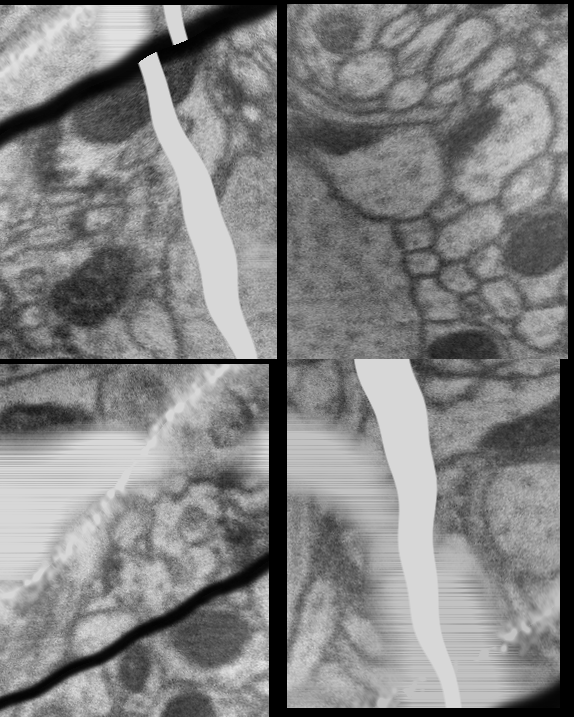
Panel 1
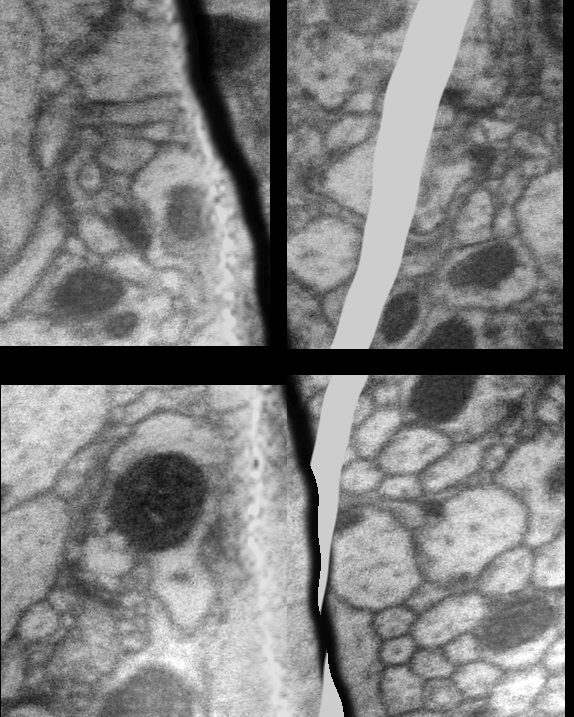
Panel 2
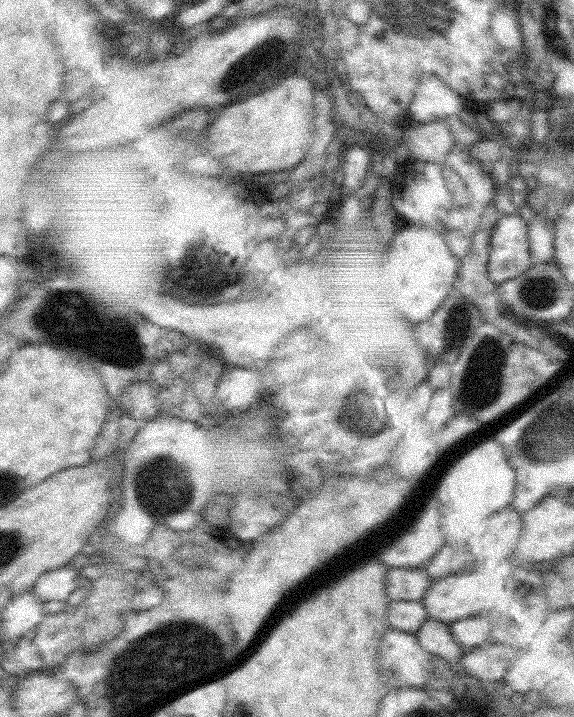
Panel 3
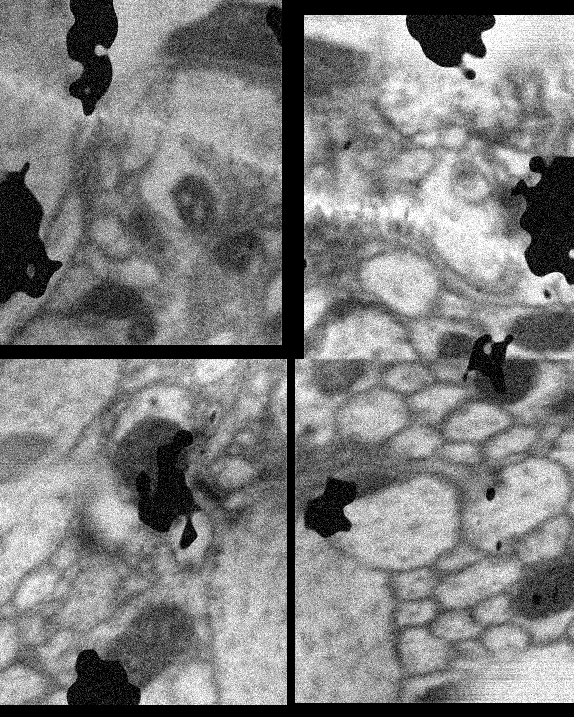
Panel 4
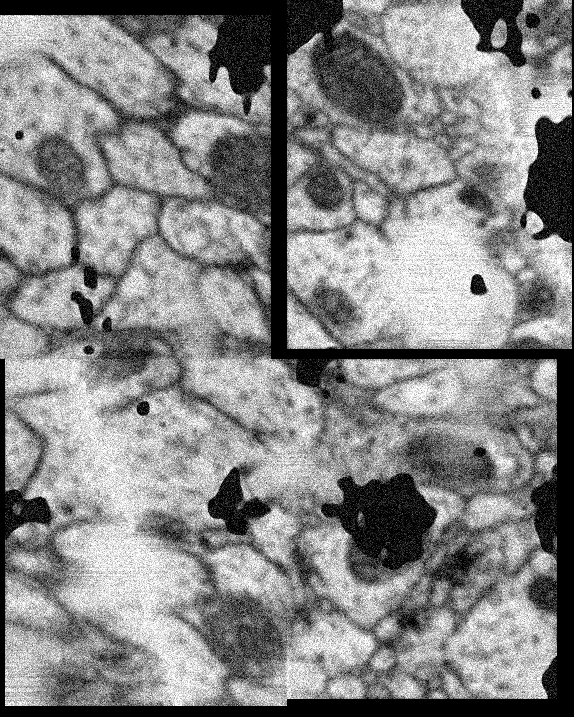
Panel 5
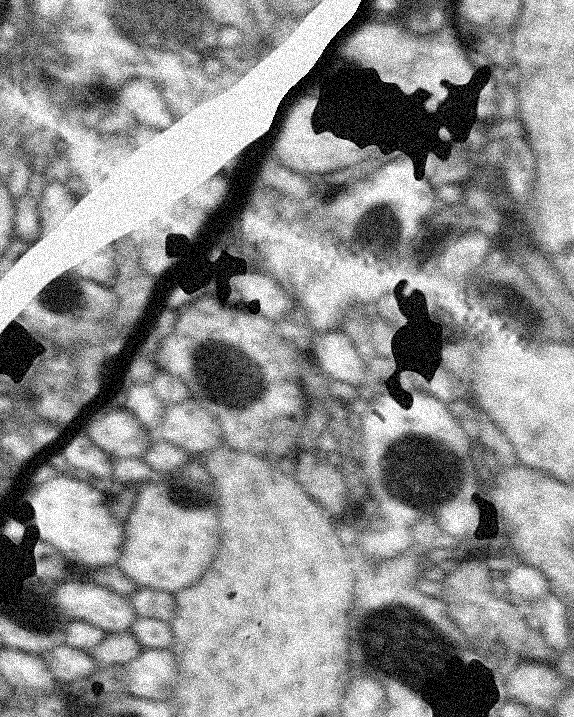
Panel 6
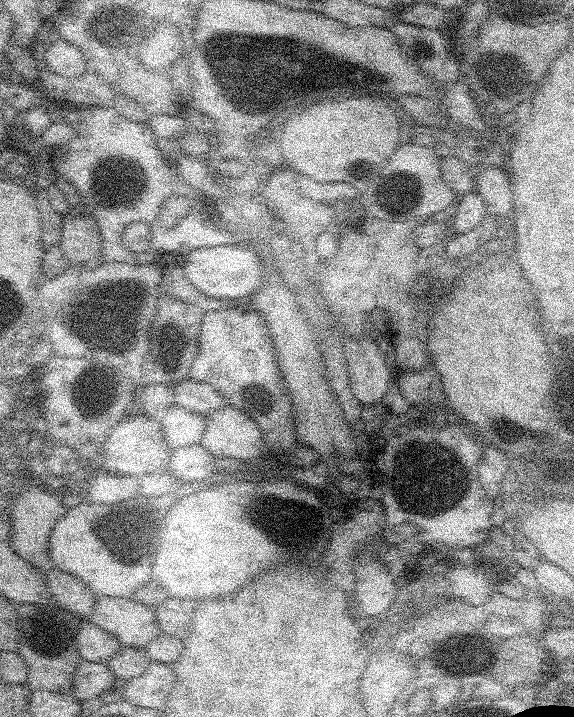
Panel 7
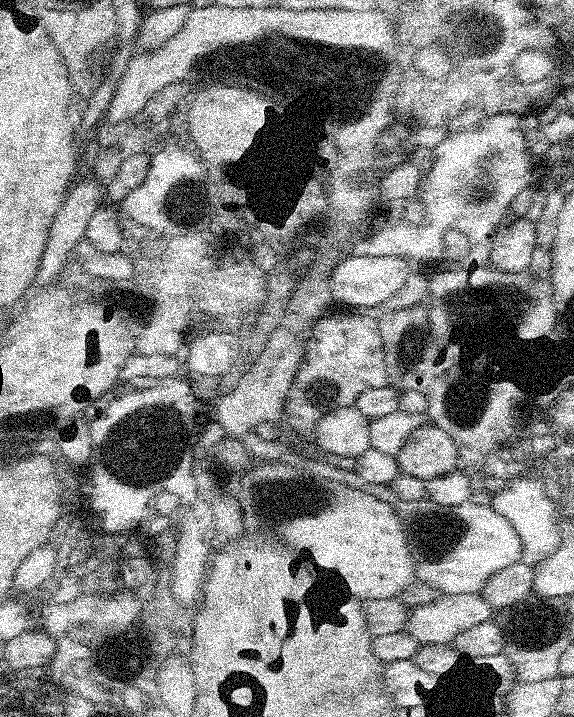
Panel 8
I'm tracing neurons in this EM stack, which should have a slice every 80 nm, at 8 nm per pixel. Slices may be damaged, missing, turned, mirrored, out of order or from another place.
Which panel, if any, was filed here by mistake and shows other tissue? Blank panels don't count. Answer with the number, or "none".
5

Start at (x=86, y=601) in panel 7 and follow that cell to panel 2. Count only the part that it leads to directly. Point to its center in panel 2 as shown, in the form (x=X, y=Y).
(x=510, y=572)

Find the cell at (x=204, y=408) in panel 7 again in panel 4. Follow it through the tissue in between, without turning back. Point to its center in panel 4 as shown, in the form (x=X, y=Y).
(x=407, y=379)

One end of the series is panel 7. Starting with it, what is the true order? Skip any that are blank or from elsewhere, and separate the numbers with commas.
7, 8, 1, 4, 2, 6, 3

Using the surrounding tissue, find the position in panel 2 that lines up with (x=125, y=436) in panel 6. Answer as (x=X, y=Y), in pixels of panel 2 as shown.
(x=409, y=448)

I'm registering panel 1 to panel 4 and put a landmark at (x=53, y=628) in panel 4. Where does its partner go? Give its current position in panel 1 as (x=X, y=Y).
(x=19, y=248)

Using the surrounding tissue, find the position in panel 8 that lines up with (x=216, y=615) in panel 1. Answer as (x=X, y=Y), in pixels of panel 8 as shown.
(x=517, y=281)

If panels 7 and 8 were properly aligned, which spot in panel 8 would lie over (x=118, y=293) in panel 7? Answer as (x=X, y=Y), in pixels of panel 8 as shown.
(x=464, y=301)

